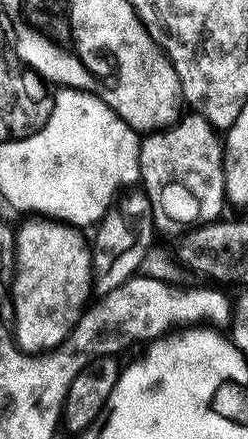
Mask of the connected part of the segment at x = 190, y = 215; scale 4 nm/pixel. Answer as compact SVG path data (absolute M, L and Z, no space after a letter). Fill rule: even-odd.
M197 111L187 112L173 125L147 132L141 138L138 151L141 184L154 185L148 189L151 202L166 201L152 209L154 224L161 232L163 229L166 233L181 234L182 225L197 227L223 216L222 205L227 204L224 161L224 141L219 130ZM170 201L183 201L186 205L173 205Z

